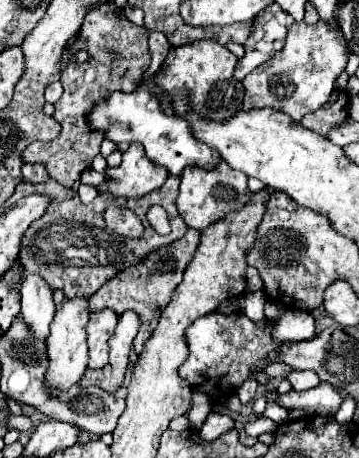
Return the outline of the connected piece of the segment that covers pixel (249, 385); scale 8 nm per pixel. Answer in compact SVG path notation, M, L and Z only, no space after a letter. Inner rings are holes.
M249 377L240 387L238 387L234 394L239 398L243 404L248 404L256 394L258 383L255 377Z

